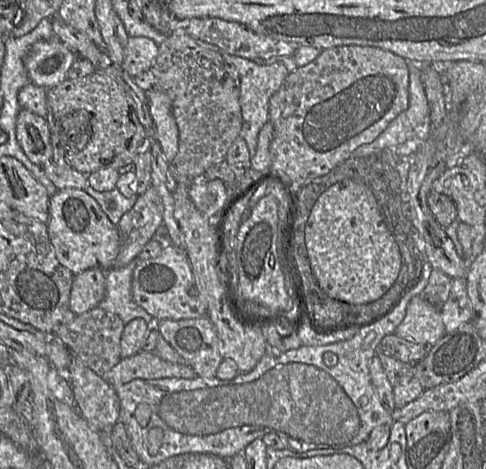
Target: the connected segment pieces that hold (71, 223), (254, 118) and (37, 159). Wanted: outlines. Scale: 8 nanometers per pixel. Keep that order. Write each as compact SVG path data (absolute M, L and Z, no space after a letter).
M57 190L49 198L47 231L59 263L77 275L87 269L108 271L119 254L119 232L99 203L84 190Z
M223 53L223 56L239 80L239 104L242 114L242 127L239 136L246 141L251 159L256 152L259 131L269 120L270 98L280 88L289 71L281 62L259 64L240 56L225 53Z
M21 109L16 119L16 139L35 165L42 167L52 159L51 132L45 118Z

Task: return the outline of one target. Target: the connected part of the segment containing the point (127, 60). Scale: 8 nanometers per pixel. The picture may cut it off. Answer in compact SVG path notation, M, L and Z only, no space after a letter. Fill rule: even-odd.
M129 36L124 47L122 68L131 77L150 69L158 55L159 45L147 37Z

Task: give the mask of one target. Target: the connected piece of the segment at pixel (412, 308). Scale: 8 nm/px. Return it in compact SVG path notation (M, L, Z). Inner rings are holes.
M423 295L414 296L394 333L414 343L434 345L446 333L440 308Z

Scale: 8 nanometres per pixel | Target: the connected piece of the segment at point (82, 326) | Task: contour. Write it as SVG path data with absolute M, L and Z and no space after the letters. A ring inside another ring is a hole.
M95 308L77 316L71 323L59 326L53 336L58 337L76 359L103 376L121 359L120 341L123 330L124 324L117 315Z

